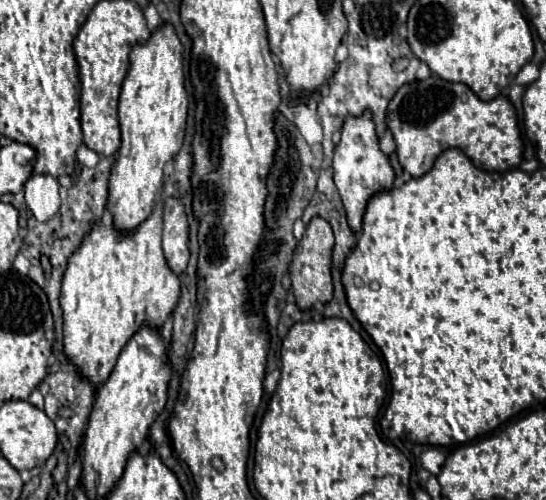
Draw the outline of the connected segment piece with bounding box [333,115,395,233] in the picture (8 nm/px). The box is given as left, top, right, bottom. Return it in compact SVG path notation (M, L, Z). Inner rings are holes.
M361 115L361 119L345 121L345 127L341 131L341 141L335 147L335 155L333 155L333 179L339 189L345 213L347 213L347 223L349 223L351 231L357 233L357 231L361 231L363 213L365 213L369 199L375 193L389 191L393 187L393 179L395 179L395 173L389 165L387 155L379 149L377 135L373 131L373 121L369 119L369 115Z

